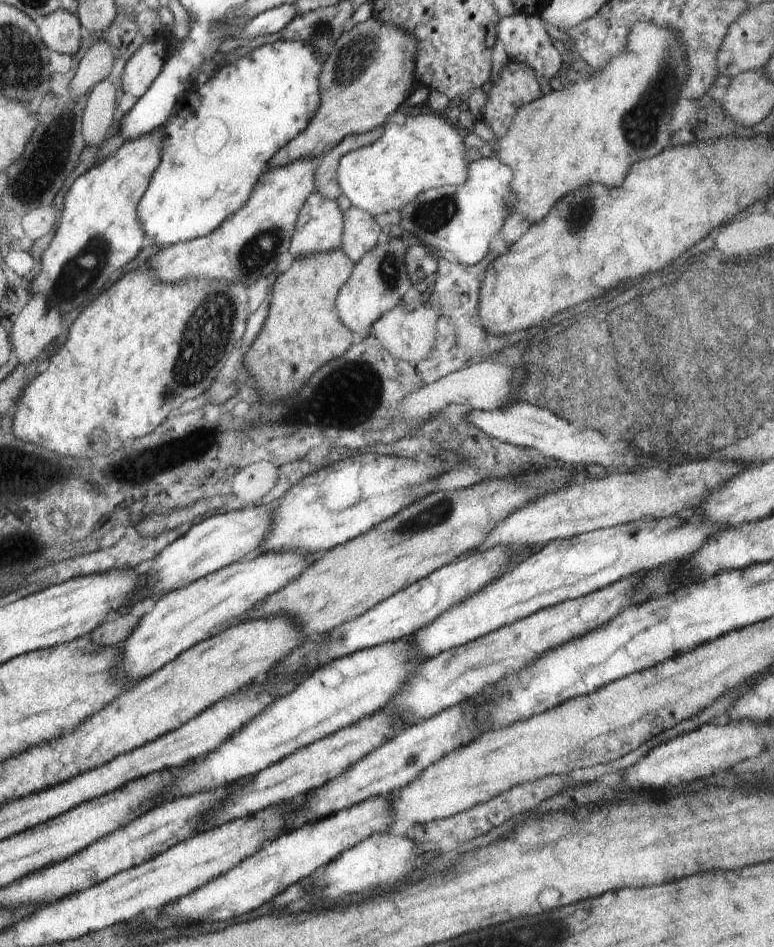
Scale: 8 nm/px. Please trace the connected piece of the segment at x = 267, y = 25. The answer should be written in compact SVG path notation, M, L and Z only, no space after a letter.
M296 3L281 4L265 10L246 22L238 37L246 40L280 32L296 15Z

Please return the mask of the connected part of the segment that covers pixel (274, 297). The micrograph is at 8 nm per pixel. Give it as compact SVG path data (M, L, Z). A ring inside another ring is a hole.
M338 247L327 253L314 253L296 257L291 267L280 273L269 295L271 300L260 334L245 352L245 367L255 380L258 396L266 402L280 402L290 398L304 386L304 382L328 361L342 356L353 345L353 332L337 316L335 300L342 285L352 276L355 263Z

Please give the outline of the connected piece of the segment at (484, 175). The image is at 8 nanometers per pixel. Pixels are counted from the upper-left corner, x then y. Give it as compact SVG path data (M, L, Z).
M493 155L471 162L468 172L469 179L463 185L444 185L424 191L401 209L408 232L416 236L414 242L419 242L422 204L421 243L438 253L452 252L460 264L472 266L478 264L490 252L490 240L498 236L506 218L514 213L508 212L507 208L507 202L513 202L510 197L513 194L510 188L513 170Z

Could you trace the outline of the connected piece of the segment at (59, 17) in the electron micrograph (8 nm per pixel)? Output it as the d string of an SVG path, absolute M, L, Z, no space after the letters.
M56 9L48 17L44 17L38 24L43 41L51 51L73 55L80 47L80 23L78 14Z

